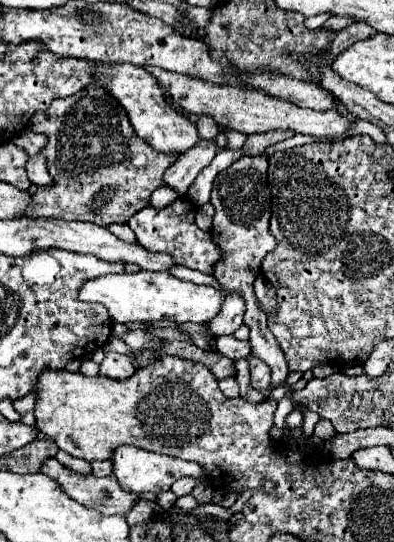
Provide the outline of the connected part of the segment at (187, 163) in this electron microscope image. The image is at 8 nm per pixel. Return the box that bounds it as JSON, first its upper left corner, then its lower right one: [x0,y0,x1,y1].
[164,140,218,196]

